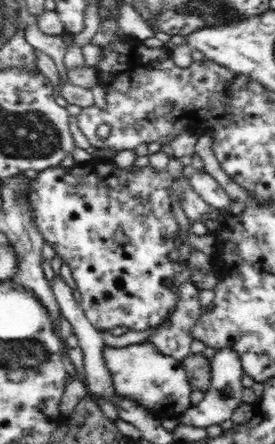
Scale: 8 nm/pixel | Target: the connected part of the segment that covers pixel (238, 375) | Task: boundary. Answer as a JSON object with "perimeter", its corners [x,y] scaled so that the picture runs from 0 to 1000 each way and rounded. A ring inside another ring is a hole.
{"perimeter":[[[836,784],[789,788],[767,804],[764,833],[767,856],[764,876],[745,885],[731,905],[698,912],[684,923],[647,937],[647,955],[676,959],[709,959],[713,964],[749,964],[749,959],[800,957],[815,946],[836,946],[851,923],[880,910],[880,845],[887,831],[873,815],[873,800]]]}

